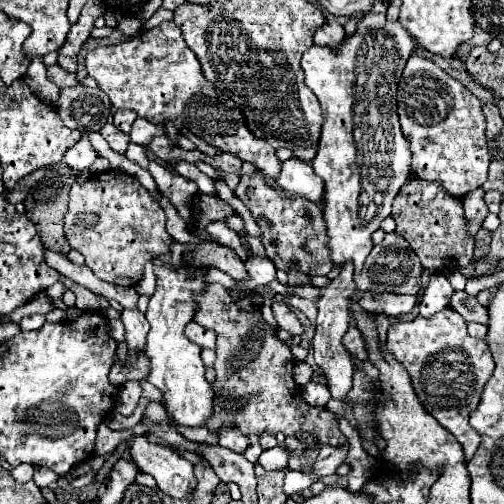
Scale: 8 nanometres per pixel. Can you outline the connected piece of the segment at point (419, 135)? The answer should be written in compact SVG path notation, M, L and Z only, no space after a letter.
M411 55L397 93L401 131L409 141L413 171L419 179L437 181L449 195L465 195L487 181L491 161L483 103L457 79L449 77L431 59Z

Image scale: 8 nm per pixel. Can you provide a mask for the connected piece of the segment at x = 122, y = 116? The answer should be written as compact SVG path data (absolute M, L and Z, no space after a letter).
M121 109L121 111L115 111L115 115L113 115L115 127L119 127L123 133L131 131L131 125L135 119L137 119L137 113L133 113L131 109Z

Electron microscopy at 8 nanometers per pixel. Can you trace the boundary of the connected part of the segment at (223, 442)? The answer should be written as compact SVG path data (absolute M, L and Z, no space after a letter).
M223 427L221 429L221 437L219 437L219 445L227 447L227 449L231 449L235 453L243 453L251 443L249 443L247 437L243 437L239 433L239 429L235 429L235 427Z

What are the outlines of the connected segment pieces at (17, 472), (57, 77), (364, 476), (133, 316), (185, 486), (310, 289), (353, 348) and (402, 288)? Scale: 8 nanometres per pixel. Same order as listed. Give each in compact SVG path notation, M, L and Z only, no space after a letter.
M19 465L19 467L13 467L13 469L11 469L11 475L13 475L15 481L19 481L19 483L31 481L31 479L33 479L33 467L31 467L31 465Z
M47 65L47 79L53 81L57 87L73 87L77 85L77 77L75 73L65 71L61 65Z
M337 415L339 419L339 429L341 433L347 437L349 441L349 453L347 453L347 459L345 463L351 467L351 471L347 473L347 491L349 493L357 493L361 489L361 485L371 477L371 469L375 465L375 459L369 457L363 447L361 447L361 439L359 439L359 433L349 425L349 421L343 417L343 415Z
M123 309L121 317L123 317L125 333L127 333L127 345L131 347L131 355L137 355L137 349L145 345L149 323L139 309Z
M135 435L131 457L143 473L155 477L157 487L169 497L185 501L193 495L193 489L197 487L193 463L179 457L173 449L153 445L145 439L145 435Z
M307 285L307 287L289 287L287 289L293 293L293 295L299 295L299 297L305 297L305 299L311 299L311 301L317 301L319 299L319 289L313 287L313 285Z
M353 325L349 327L349 331L343 337L343 345L349 351L351 357L359 359L359 361L367 361L367 351L365 351L365 339L361 337L361 331L355 329Z
M389 233L389 235L385 235L385 239L379 245L375 245L371 249L361 273L355 277L355 283L357 283L359 291L417 295L421 289L421 261L401 235Z

